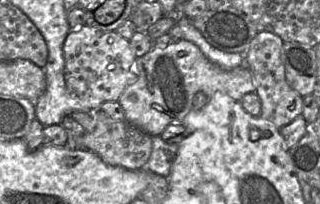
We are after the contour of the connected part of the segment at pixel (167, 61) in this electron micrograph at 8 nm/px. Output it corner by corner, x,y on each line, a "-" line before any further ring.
185,39
170,42
164,48
152,48
145,55
137,57
133,65
133,73
136,75
136,80
124,89
118,102
124,110
124,120
151,137
160,136
170,124
182,124
185,116
192,110
194,96
200,91
208,96
208,100
219,91
236,101
241,101
245,94
256,91
253,75
245,64
230,70
223,69
210,62
194,43

